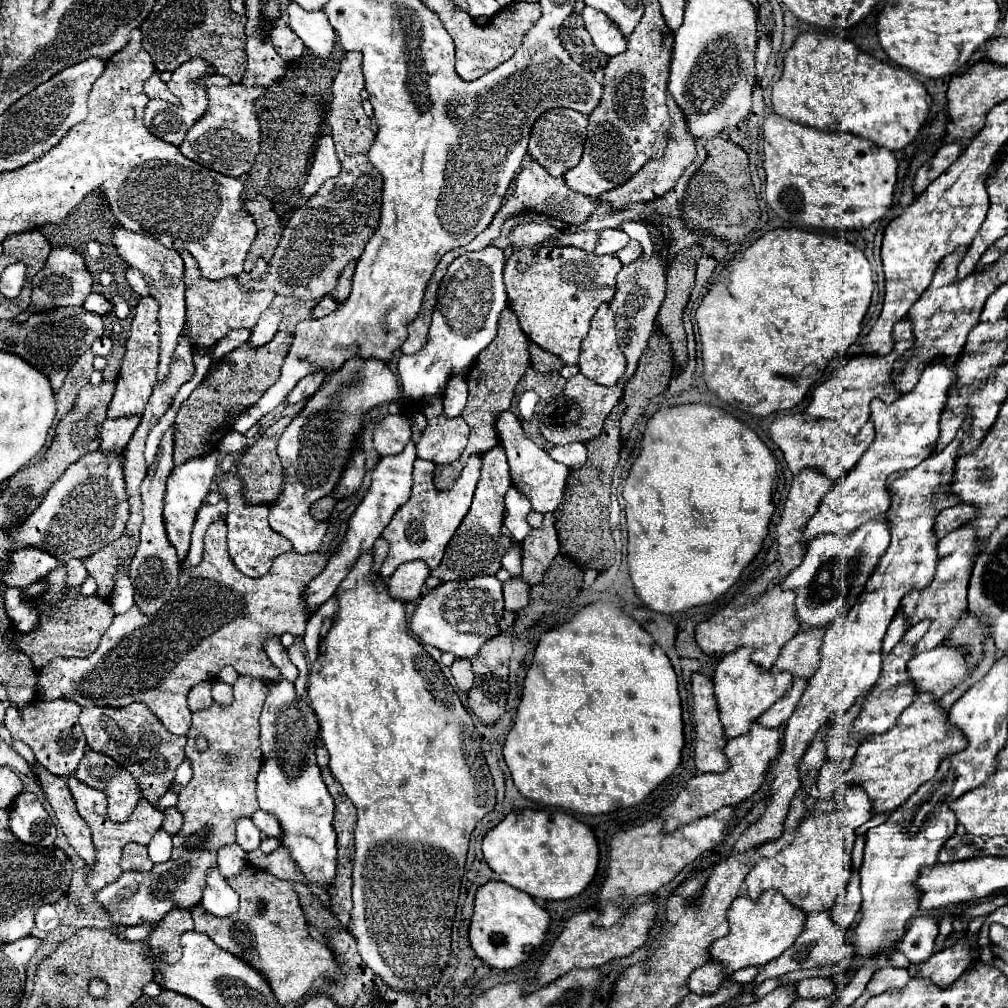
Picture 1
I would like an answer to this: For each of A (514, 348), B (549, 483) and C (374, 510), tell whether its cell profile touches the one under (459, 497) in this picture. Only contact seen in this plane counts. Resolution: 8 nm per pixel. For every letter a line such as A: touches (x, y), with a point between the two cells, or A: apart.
A: touches (458, 475)
B: apart
C: touches (406, 501)

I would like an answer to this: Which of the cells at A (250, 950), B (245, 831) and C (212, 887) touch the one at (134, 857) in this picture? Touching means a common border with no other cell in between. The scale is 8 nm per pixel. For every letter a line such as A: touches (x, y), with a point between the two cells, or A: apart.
A: apart
B: apart
C: apart

